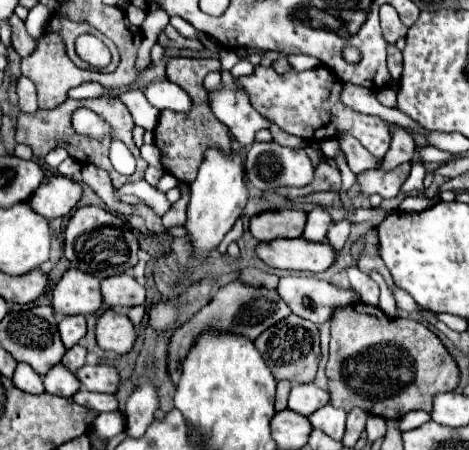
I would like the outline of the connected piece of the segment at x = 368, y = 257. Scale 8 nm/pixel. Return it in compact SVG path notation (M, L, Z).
M368 232L368 236L364 238L364 246L366 246L366 250L364 250L364 254L360 256L358 268L360 268L362 272L366 272L366 274L368 274L370 270L378 270L378 272L384 276L386 284L392 286L394 280L392 280L386 264L380 260L380 254L376 252L376 236L372 236L372 232Z

